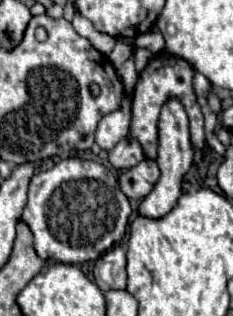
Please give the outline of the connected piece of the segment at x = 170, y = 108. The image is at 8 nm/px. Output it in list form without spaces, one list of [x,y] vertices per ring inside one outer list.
[[[169,98],[163,108],[161,108],[161,114],[159,114],[159,142],[157,142],[157,164],[161,168],[161,178],[159,182],[155,184],[155,188],[151,190],[151,194],[141,202],[141,208],[139,212],[143,216],[149,216],[149,218],[159,218],[159,216],[165,216],[179,200],[179,196],[183,194],[181,190],[181,182],[183,182],[183,176],[187,174],[191,162],[193,162],[193,144],[191,144],[191,134],[189,134],[189,118],[187,118],[187,112],[181,104],[181,100],[177,98]]]

